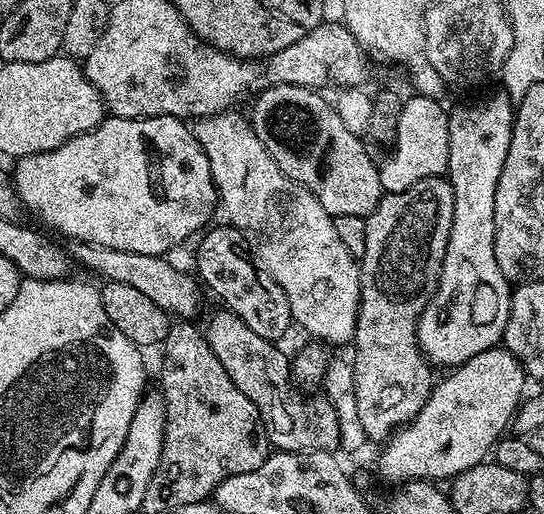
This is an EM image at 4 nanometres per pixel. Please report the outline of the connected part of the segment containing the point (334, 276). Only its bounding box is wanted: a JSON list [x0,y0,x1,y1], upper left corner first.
[192,108,362,343]

